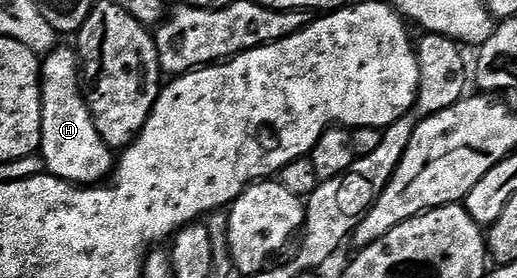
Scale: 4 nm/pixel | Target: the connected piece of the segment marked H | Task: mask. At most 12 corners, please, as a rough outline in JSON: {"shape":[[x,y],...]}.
{"shape":[[81,61],[42,65],[47,173],[79,186],[115,165],[84,95]]}

